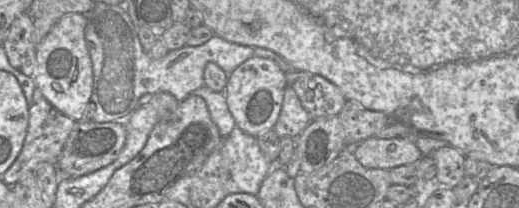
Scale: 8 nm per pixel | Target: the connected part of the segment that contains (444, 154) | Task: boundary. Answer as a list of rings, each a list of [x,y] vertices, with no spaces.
[[[451,145],[441,147],[425,157],[431,157],[435,162],[437,168],[436,178],[440,184],[440,188],[437,190],[452,189],[454,191],[454,188],[464,179],[466,156]]]

